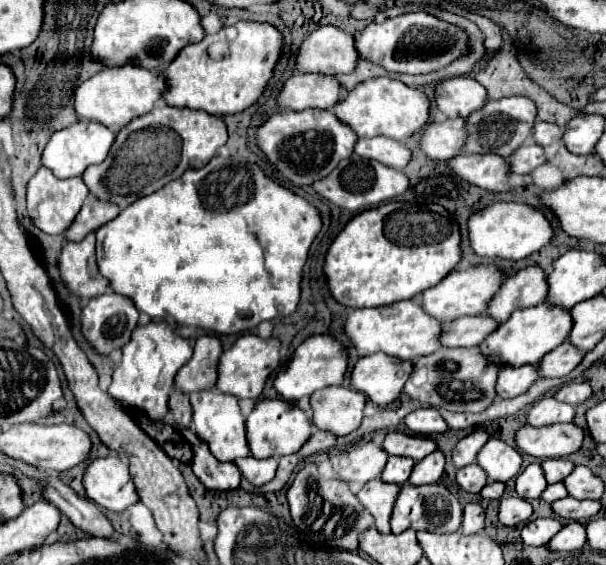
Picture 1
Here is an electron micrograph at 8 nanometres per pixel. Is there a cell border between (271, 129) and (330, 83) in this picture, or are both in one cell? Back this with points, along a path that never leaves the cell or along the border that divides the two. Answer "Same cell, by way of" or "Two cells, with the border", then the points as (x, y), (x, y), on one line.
Two cells, with the border (281, 109), (290, 109), (293, 111), (309, 110), (310, 108), (333, 109)

